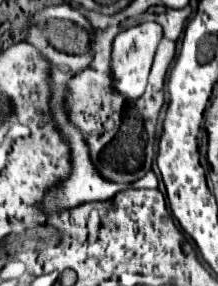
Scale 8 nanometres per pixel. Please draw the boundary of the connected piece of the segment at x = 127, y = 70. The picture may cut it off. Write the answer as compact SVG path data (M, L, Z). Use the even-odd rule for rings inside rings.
M143 22L139 26L133 26L129 30L123 30L117 34L113 42L113 54L111 54L111 68L115 74L115 88L127 98L135 100L145 92L147 86L147 76L153 64L155 50L163 38L163 28L157 22Z

